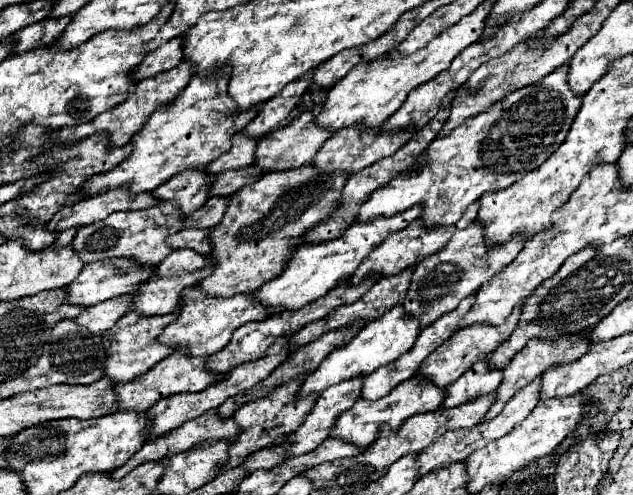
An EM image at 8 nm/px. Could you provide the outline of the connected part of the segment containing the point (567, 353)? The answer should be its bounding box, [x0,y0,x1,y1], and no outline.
[482,336,588,422]

